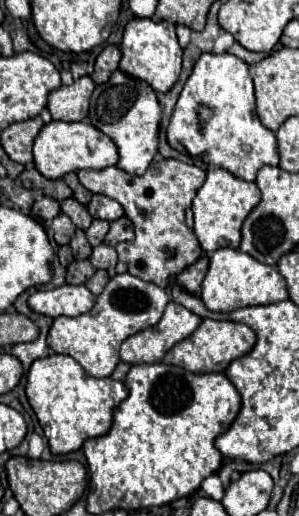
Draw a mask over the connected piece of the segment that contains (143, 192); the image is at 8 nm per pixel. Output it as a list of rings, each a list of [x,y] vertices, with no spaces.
[[[159,160],[159,162],[151,162],[151,166],[147,168],[147,172],[143,176],[131,176],[117,166],[109,166],[103,170],[79,170],[77,176],[79,176],[79,182],[89,192],[105,194],[105,196],[117,200],[123,206],[125,216],[133,222],[135,238],[131,242],[117,244],[119,260],[127,264],[129,274],[133,274],[141,280],[153,282],[159,288],[167,288],[171,276],[177,276],[179,272],[183,272],[187,266],[191,266],[201,256],[201,246],[199,246],[193,230],[187,228],[187,224],[185,224],[185,210],[191,206],[197,190],[205,182],[205,170],[203,168],[199,168],[195,164],[185,164],[179,160]]]

